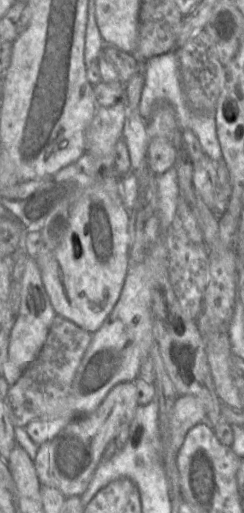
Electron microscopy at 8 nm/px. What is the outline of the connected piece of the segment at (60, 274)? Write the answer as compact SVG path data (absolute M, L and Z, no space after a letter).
M126 102L118 103L110 107L97 107L94 117L86 131L86 151L101 162L101 176L95 181L95 183L87 188L82 196L71 206L69 210L68 226L62 237L59 246L54 251L53 257L49 263L41 270L41 279L43 281L45 290L50 298L51 304L57 315L62 316L87 332L93 334L95 333L112 312L114 306L118 302L122 288L124 286L127 271L130 266L129 259L129 236L128 236L128 223L130 219L130 212L127 211L123 205L122 199L119 195L119 180L120 177L117 175L114 169L114 150L115 145L119 139L122 139L122 132L124 123L126 120Z

